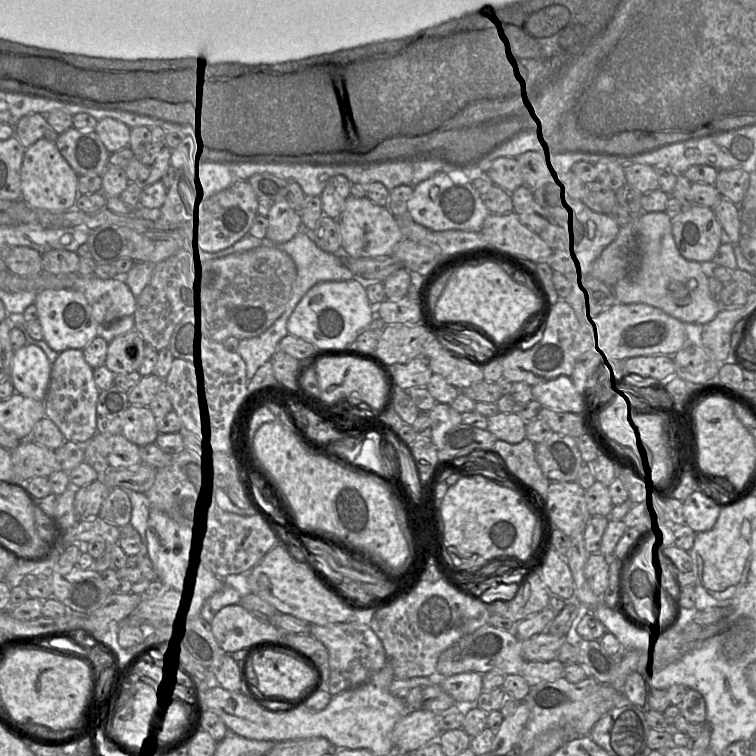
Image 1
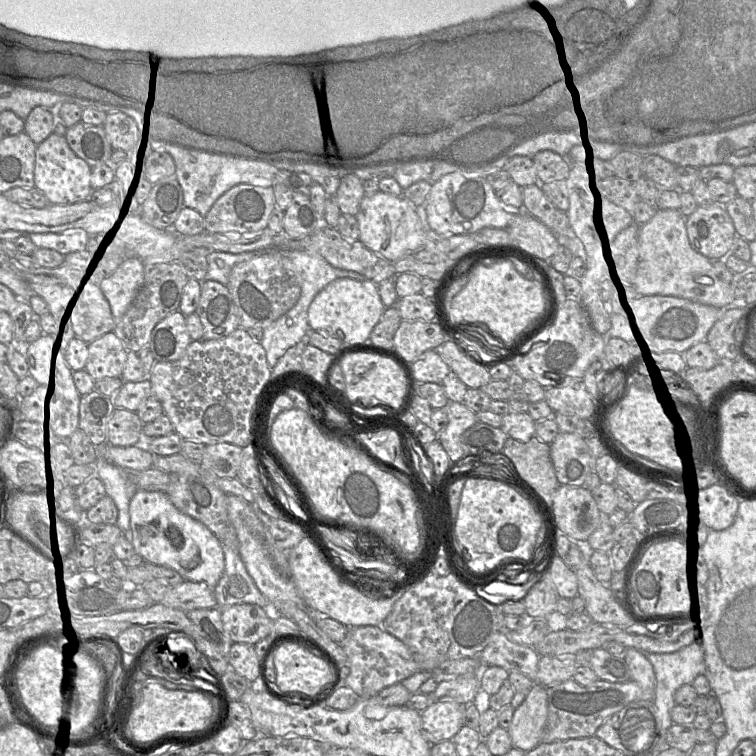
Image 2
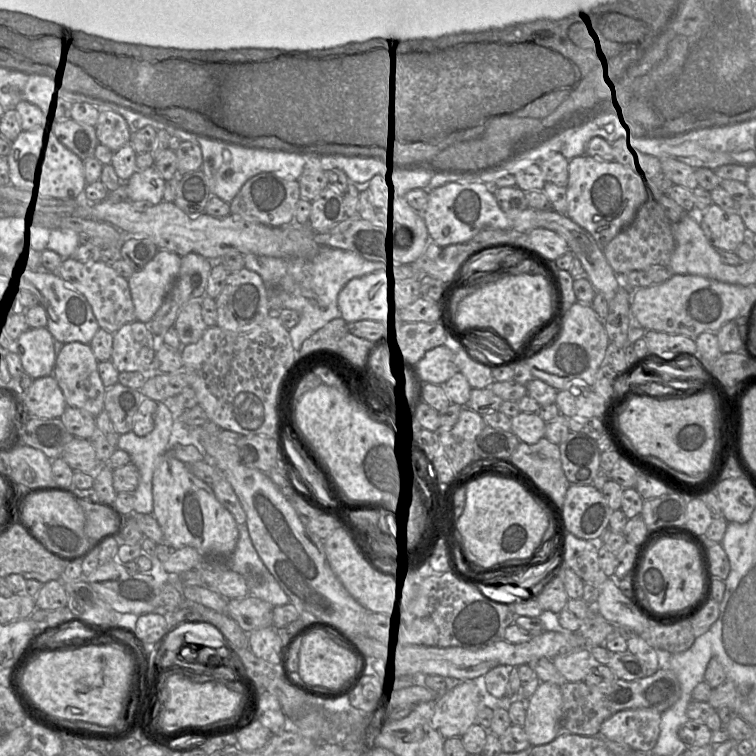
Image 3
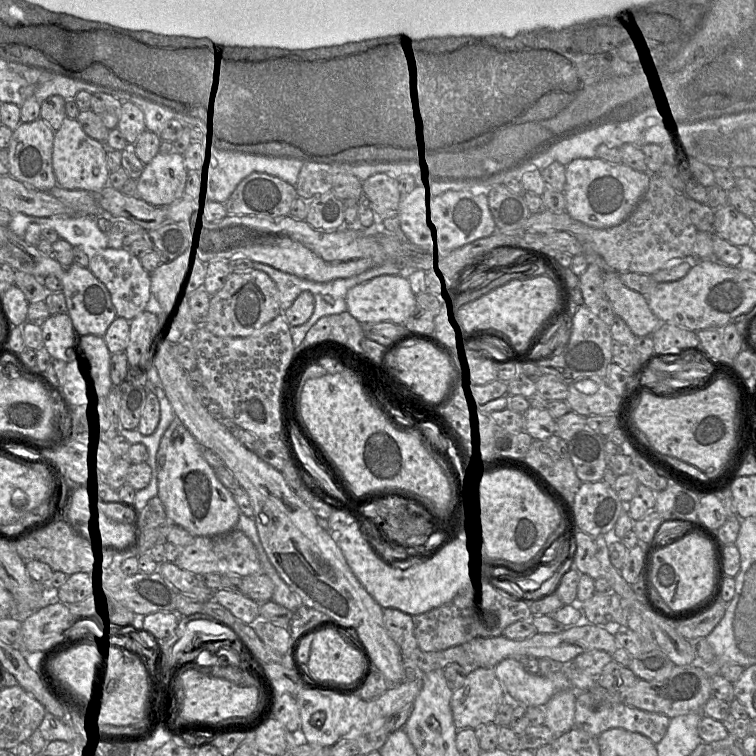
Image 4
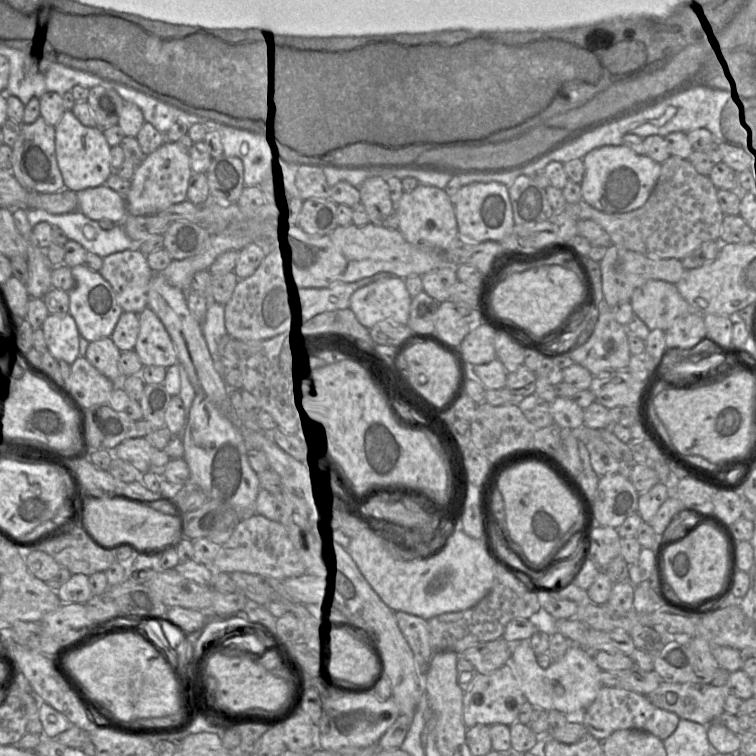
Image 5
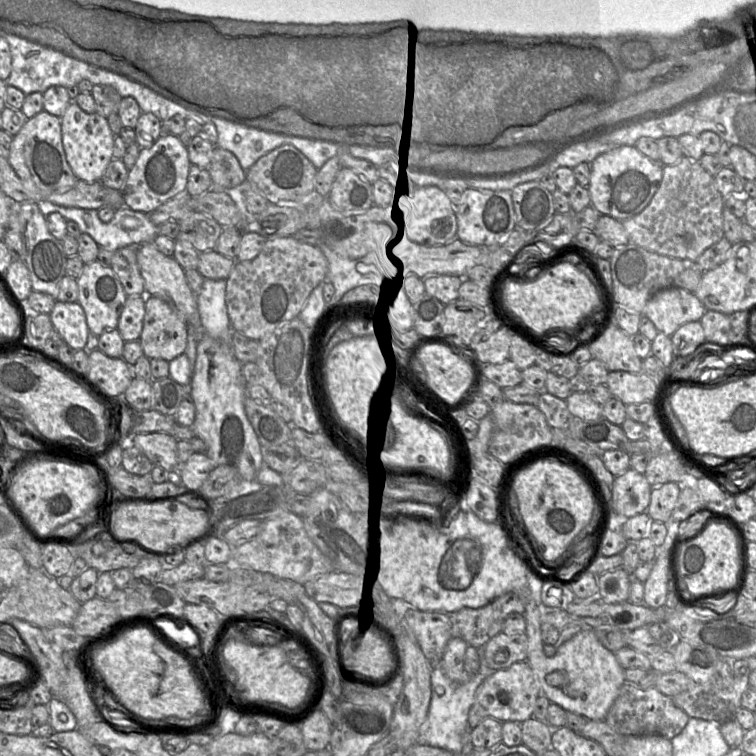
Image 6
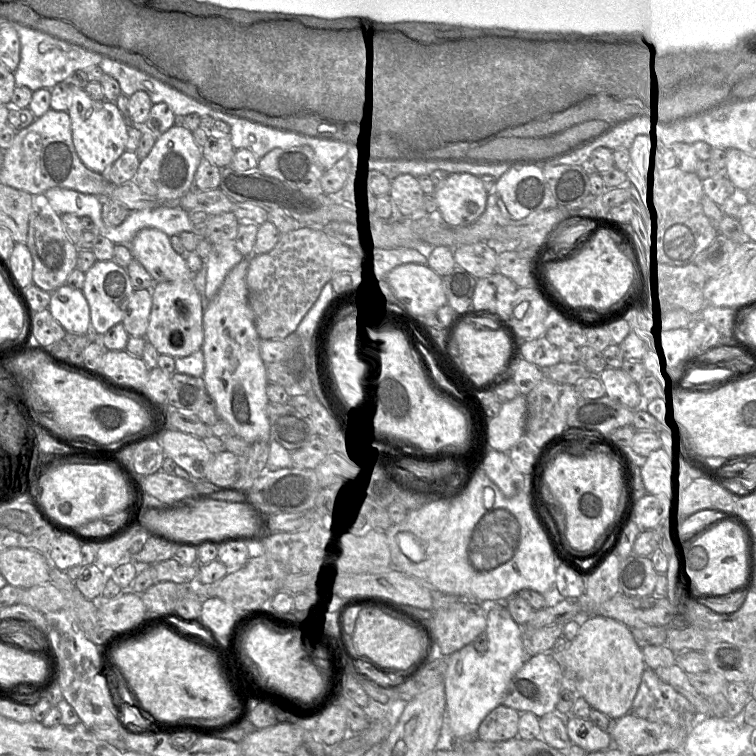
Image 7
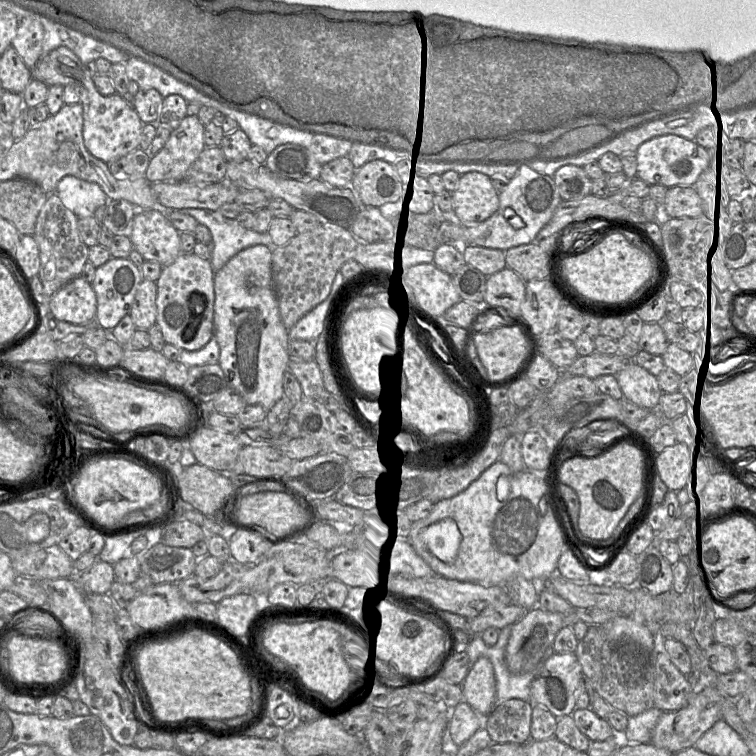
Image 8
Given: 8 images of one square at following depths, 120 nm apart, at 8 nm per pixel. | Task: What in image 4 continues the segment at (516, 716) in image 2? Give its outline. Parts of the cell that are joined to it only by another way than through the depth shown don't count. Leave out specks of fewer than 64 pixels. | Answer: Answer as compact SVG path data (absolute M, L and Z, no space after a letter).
M566 689L556 693L543 706L544 725L557 735L562 735L574 728L576 711L576 691Z

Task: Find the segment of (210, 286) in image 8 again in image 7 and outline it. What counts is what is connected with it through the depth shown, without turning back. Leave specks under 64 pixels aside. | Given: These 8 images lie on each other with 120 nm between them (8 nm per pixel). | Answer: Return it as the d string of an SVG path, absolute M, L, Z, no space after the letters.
M193 275L193 280L183 280L183 281L172 281L172 282L162 282L157 283L152 288L152 310L150 315L149 326L145 335L147 341L149 341L159 352L159 354L166 354L169 356L176 358L187 357L194 352L202 350L203 342L204 342L204 327L203 327L203 316L204 309L202 305L202 300L200 294L198 293L196 286L194 284L195 275Z

